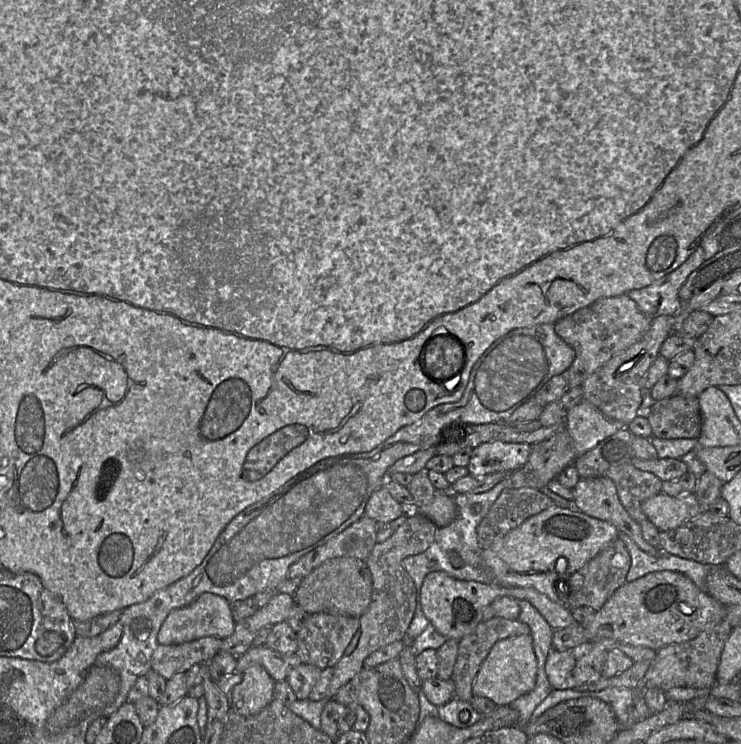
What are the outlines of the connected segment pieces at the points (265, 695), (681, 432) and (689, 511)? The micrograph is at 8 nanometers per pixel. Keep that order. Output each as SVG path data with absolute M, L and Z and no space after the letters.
M261 665L248 667L242 676L242 681L234 686L229 695L230 707L241 715L253 716L274 699L276 681Z
M675 395L656 401L647 419L652 435L659 439L696 439L701 433L702 418L698 397Z
M663 493L645 500L641 510L660 532L674 530L704 511L694 494L670 497Z

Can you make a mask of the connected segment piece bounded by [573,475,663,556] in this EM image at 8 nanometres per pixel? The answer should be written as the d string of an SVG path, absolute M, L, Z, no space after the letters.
M604 475L580 478L573 491L573 502L581 512L611 523L619 533L630 537L645 553L651 556L663 553L643 539L639 523L631 518L621 504L616 486L610 478Z

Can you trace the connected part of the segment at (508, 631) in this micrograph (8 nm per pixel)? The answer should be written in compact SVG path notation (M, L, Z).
M495 616L480 622L475 630L458 641L457 659L451 680L455 697L469 702L472 683L494 644L508 637L529 635L530 627L518 620Z

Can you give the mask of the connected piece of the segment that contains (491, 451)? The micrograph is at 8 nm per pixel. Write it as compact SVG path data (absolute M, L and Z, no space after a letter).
M484 442L473 448L467 469L474 477L482 477L495 472L509 474L527 462L531 447L525 442Z

